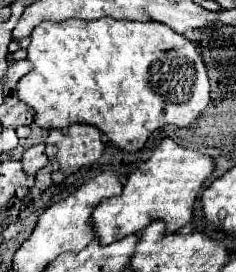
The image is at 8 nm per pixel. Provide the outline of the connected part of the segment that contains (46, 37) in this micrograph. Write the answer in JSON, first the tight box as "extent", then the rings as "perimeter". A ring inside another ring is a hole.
{"extent":[17,16,209,152],"perimeter":[[[103,16],[97,20],[41,22],[31,34],[27,60],[33,70],[19,80],[17,94],[35,110],[35,122],[41,128],[65,130],[73,122],[95,124],[125,152],[141,150],[147,138],[165,124],[189,126],[209,104],[209,78],[195,42],[153,20],[133,22]],[[167,50],[183,54],[195,66],[195,86],[187,98],[159,98],[151,90],[147,70]]]}

